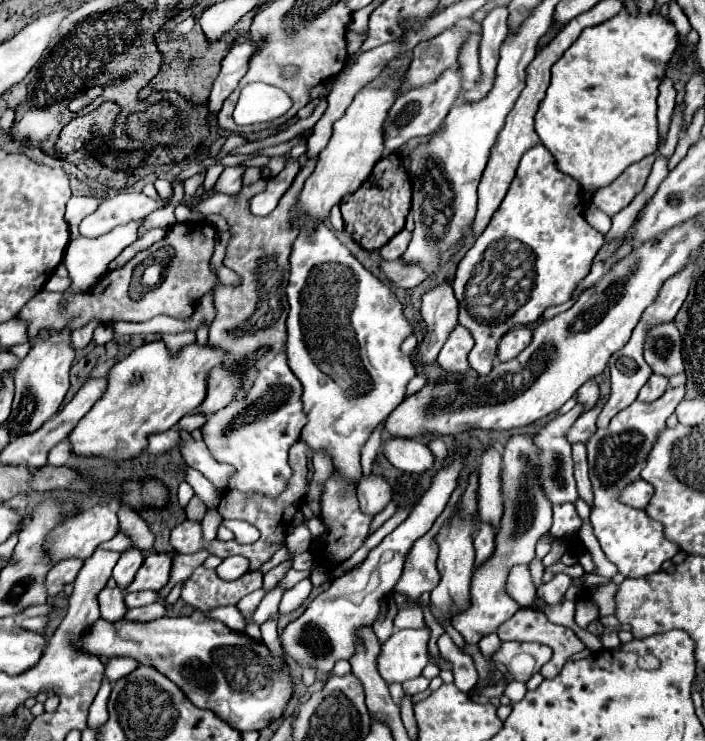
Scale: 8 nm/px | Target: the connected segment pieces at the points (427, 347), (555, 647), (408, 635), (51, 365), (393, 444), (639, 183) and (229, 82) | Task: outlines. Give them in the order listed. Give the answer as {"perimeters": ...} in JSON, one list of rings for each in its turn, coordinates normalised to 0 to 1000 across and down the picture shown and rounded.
{"perimeters":[[[[628,381],[600,399],[597,426],[606,435],[606,453],[589,483],[597,491],[609,491],[620,483],[634,453],[651,440],[651,408],[643,399],[640,381]]],[[[739,821],[736,826],[730,826],[719,839],[713,839],[708,848],[705,848],[705,858],[716,866],[716,864],[730,864],[730,866],[765,866],[765,869],[773,869],[784,877],[784,885],[782,885],[782,893],[776,893],[770,901],[767,901],[767,912],[770,915],[787,915],[793,910],[793,904],[799,901],[799,896],[818,880],[824,880],[830,874],[830,869],[807,850],[807,848],[799,848],[799,845],[790,845],[790,842],[782,842],[776,837],[776,831],[759,821]]],[[[609,848],[600,850],[560,850],[552,864],[540,869],[535,885],[535,904],[549,923],[591,915],[597,904],[609,896],[606,866]]],[[[89,443],[89,445],[72,445],[67,459],[50,456],[41,478],[30,486],[30,491],[18,502],[21,540],[18,540],[18,556],[10,570],[10,578],[16,580],[18,588],[50,583],[50,578],[55,578],[84,553],[98,526],[98,499],[106,483],[106,470],[101,467],[98,451],[101,445]]],[[[543,594],[540,613],[560,632],[580,640],[603,640],[617,626],[611,605],[591,594]]],[[[929,208],[895,221],[895,227],[889,227],[884,238],[872,243],[872,248],[864,248],[861,254],[852,254],[852,259],[844,259],[841,273],[864,291],[875,289],[887,278],[892,278],[895,270],[912,256],[926,219],[929,219]]],[[[350,54],[348,59],[342,62],[333,62],[316,81],[313,86],[313,97],[302,113],[302,121],[299,121],[299,130],[296,130],[296,138],[294,138],[294,146],[296,146],[296,157],[299,159],[302,154],[308,154],[316,143],[316,138],[328,130],[328,124],[336,119],[339,108],[345,105],[345,100],[350,97],[350,89],[353,89],[353,81],[359,76],[359,59],[356,54]]]]}

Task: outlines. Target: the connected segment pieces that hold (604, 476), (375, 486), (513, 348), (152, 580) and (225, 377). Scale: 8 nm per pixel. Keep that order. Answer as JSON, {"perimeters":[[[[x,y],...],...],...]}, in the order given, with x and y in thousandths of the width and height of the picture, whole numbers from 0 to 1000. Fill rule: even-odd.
{"perimeters":[[[[972,518],[960,524],[946,524],[946,529],[929,543],[901,540],[895,548],[881,553],[858,580],[847,580],[833,594],[833,618],[835,618],[835,645],[841,650],[844,680],[838,688],[838,707],[844,713],[844,723],[858,745],[858,750],[875,764],[878,775],[887,780],[909,780],[926,772],[935,772],[938,761],[952,756],[963,740],[943,729],[940,710],[923,702],[912,688],[901,688],[895,683],[878,680],[872,669],[878,664],[906,648],[906,637],[918,621],[918,610],[923,599],[932,594],[935,583],[943,578],[943,567],[957,556],[960,545],[972,537]]],[[[515,642],[506,659],[506,675],[515,694],[532,696],[555,677],[555,653],[546,650],[540,642]]],[[[733,440],[733,443],[722,445],[705,467],[705,486],[719,489],[719,486],[736,480],[753,464],[753,456],[756,456],[756,445],[750,440]]],[[[211,748],[191,775],[186,791],[177,799],[197,799],[197,796],[228,796],[243,772],[243,750],[240,748]]],[[[308,494],[294,507],[294,534],[285,545],[285,559],[299,561],[302,556],[319,551],[336,534],[342,524],[342,507],[325,494]]]]}

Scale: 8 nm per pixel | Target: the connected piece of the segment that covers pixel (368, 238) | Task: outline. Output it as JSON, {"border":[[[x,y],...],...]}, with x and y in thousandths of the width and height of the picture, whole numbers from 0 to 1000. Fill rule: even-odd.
{"border":[[[552,208],[540,213],[526,238],[515,246],[504,265],[492,265],[484,275],[489,310],[521,337],[535,337],[549,329],[574,305],[574,294],[583,281],[583,240],[572,227],[572,213],[566,208]]]}

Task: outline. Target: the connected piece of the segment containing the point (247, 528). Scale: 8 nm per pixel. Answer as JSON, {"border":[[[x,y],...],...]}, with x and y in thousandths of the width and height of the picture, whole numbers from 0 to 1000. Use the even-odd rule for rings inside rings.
{"border":[[[316,702],[316,707],[333,721],[333,731],[359,734],[367,729],[367,715],[348,702]]]}

